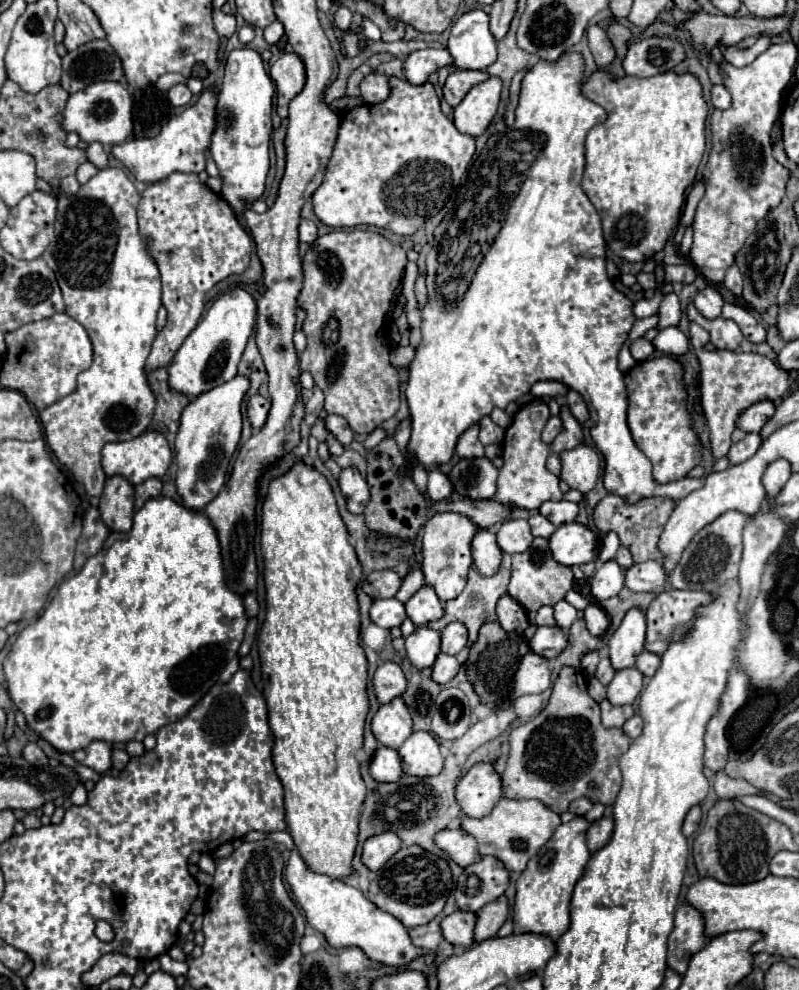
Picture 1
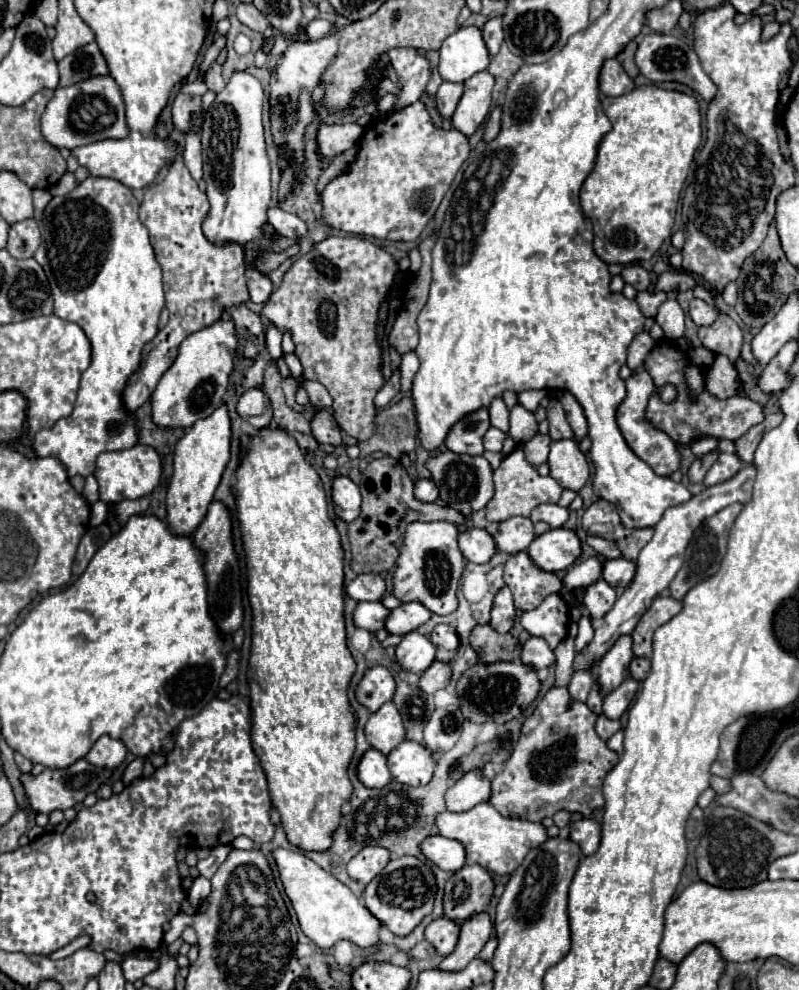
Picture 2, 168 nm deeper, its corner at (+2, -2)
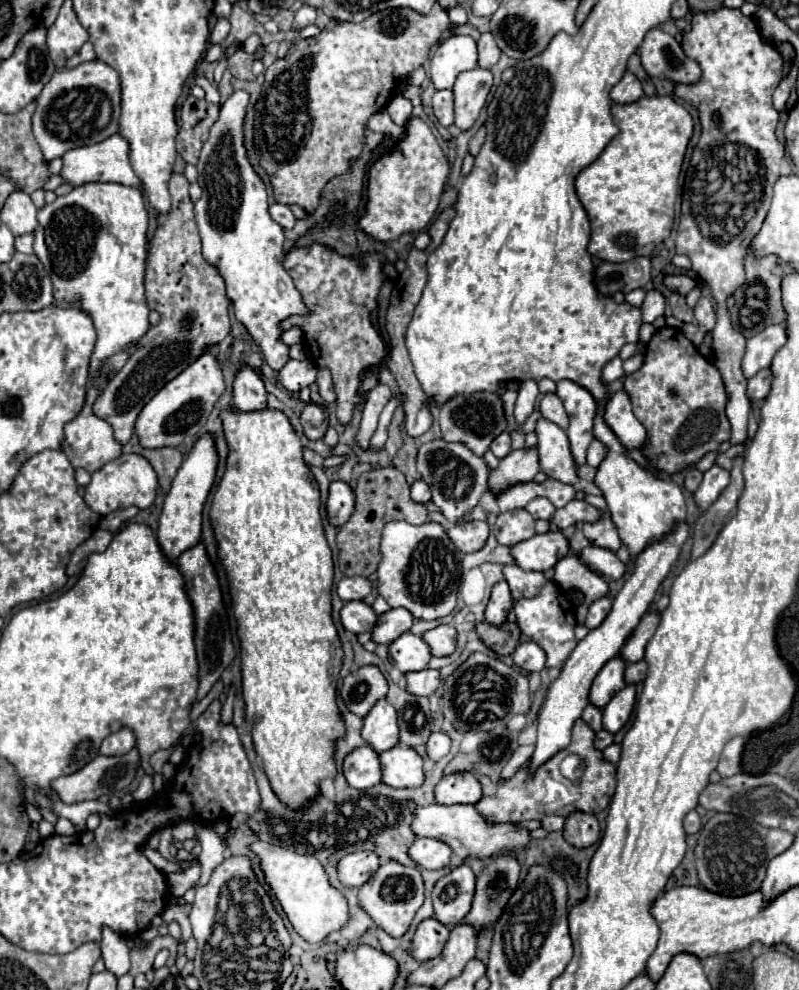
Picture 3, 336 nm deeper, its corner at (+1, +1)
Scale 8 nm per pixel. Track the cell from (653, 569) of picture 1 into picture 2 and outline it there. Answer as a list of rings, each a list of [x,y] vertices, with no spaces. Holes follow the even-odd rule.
[[[627,558],[603,562],[603,580],[607,580],[611,586],[627,588],[631,584],[631,578],[635,578],[635,562]]]

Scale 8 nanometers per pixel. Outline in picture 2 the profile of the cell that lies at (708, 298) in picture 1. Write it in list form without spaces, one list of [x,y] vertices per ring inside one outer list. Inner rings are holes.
[[[691,300],[691,304],[689,304],[689,314],[691,314],[691,318],[693,318],[693,322],[697,324],[697,326],[709,326],[709,324],[713,324],[715,322],[715,318],[719,316],[719,312],[715,312],[707,302],[703,302],[703,300]]]

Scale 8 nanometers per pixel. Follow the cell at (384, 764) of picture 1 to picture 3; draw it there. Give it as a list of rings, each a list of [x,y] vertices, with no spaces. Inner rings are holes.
[[[358,747],[350,751],[342,763],[344,777],[350,787],[354,789],[368,789],[380,783],[380,759],[372,747]]]

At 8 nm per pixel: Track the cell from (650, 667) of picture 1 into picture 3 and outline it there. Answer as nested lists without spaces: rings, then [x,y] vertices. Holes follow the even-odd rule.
[[[646,661],[628,663],[628,665],[626,665],[626,671],[624,671],[624,681],[626,681],[628,685],[638,685],[638,683],[642,683],[644,677],[646,677],[646,669],[648,669]]]

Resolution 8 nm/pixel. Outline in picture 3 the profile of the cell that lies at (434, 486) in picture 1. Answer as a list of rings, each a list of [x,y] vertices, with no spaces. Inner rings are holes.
[[[418,479],[418,481],[414,481],[414,485],[412,485],[410,497],[412,497],[414,503],[428,503],[428,501],[430,501],[430,487],[428,487],[422,479]]]

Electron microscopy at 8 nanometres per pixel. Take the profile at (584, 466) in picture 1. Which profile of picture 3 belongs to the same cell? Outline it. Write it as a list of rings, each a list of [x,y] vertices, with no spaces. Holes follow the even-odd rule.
[[[540,417],[534,433],[538,435],[540,469],[548,477],[558,479],[560,483],[574,485],[578,475],[576,475],[576,465],[574,465],[574,459],[570,453],[570,443],[568,443],[566,431],[562,427],[558,427],[556,423]]]

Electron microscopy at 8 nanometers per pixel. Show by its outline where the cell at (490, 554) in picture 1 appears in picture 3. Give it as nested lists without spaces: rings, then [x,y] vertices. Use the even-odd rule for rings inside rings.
[[[462,521],[446,531],[460,553],[472,553],[484,547],[488,539],[486,521]]]

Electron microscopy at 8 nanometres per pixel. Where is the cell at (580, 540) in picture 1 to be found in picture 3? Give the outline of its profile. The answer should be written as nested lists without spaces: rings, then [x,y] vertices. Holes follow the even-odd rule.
[[[548,531],[544,535],[534,535],[524,543],[516,543],[516,547],[510,547],[510,555],[524,571],[546,571],[566,557],[568,547],[570,543],[560,531]]]

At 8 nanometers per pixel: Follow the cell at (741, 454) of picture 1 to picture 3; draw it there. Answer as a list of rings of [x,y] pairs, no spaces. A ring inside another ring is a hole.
[[[714,465],[710,471],[704,473],[704,479],[694,493],[694,501],[700,513],[704,513],[718,499],[718,495],[728,485],[728,481],[730,481],[730,473],[718,465]]]

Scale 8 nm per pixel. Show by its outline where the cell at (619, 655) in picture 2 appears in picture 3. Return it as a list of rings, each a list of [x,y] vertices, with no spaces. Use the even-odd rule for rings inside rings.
[[[614,657],[600,669],[600,673],[596,675],[596,679],[592,683],[590,695],[588,695],[588,701],[594,707],[604,709],[608,705],[608,699],[612,699],[612,695],[616,695],[616,691],[620,691],[626,685],[624,667],[626,667],[626,663],[620,657]]]

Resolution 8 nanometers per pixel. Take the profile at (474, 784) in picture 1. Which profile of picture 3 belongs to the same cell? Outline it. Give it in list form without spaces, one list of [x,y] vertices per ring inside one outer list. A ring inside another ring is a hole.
[[[452,773],[440,779],[434,797],[440,805],[474,805],[482,799],[482,787],[472,773]]]

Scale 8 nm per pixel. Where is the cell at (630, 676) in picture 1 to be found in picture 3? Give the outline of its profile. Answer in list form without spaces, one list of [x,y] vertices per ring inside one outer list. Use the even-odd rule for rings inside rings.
[[[626,685],[604,707],[604,729],[612,731],[612,735],[620,731],[628,723],[634,703],[636,703],[636,689],[632,685]]]

